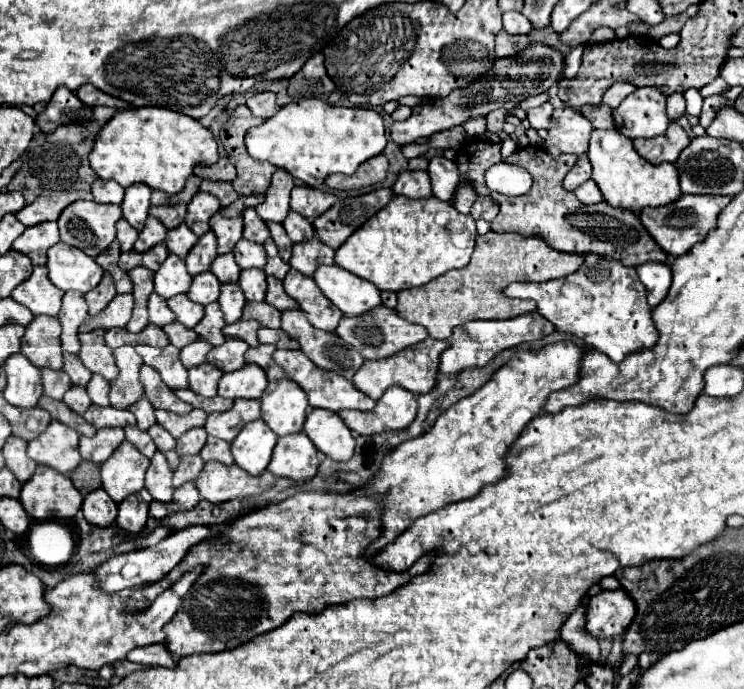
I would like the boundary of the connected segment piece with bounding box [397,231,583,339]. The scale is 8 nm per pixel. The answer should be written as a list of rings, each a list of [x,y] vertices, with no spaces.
[[[493,233],[477,237],[473,257],[461,271],[449,271],[425,287],[399,291],[397,315],[405,321],[427,327],[429,337],[449,339],[455,327],[473,319],[511,319],[535,309],[533,301],[505,297],[503,289],[513,281],[551,281],[577,271],[583,265],[581,255],[553,251],[543,239],[523,237],[519,233]]]

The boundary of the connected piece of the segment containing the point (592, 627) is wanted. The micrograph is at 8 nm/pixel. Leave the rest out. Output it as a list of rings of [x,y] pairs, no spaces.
[[[621,587],[617,591],[601,591],[587,601],[587,631],[593,637],[623,635],[635,611],[635,601]]]

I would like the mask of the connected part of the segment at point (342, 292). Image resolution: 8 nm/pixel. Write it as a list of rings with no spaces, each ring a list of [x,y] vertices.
[[[337,265],[319,267],[313,279],[321,293],[325,293],[325,297],[347,317],[363,315],[381,305],[381,291],[373,283],[355,277]]]

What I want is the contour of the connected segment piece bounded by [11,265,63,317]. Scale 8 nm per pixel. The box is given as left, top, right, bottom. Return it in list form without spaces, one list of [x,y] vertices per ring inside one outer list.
[[[35,267],[33,275],[23,281],[21,285],[17,285],[11,293],[11,297],[25,305],[35,317],[39,315],[49,315],[55,317],[61,309],[61,299],[63,299],[63,291],[57,289],[49,277],[47,277],[47,267]]]

